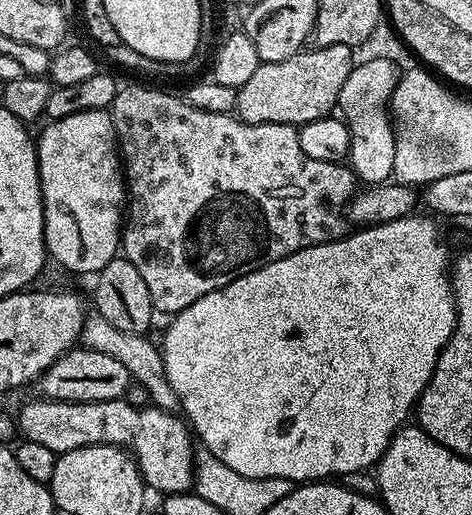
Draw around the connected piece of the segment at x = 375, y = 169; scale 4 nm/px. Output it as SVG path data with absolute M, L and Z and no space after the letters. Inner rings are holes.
M369 59L366 63L358 62L343 84L339 93L337 107L349 126L349 154L348 166L358 180L365 185L380 185L392 180L392 170L395 162L396 135L394 120L391 118L391 106L393 94L397 87L399 70L389 59Z

